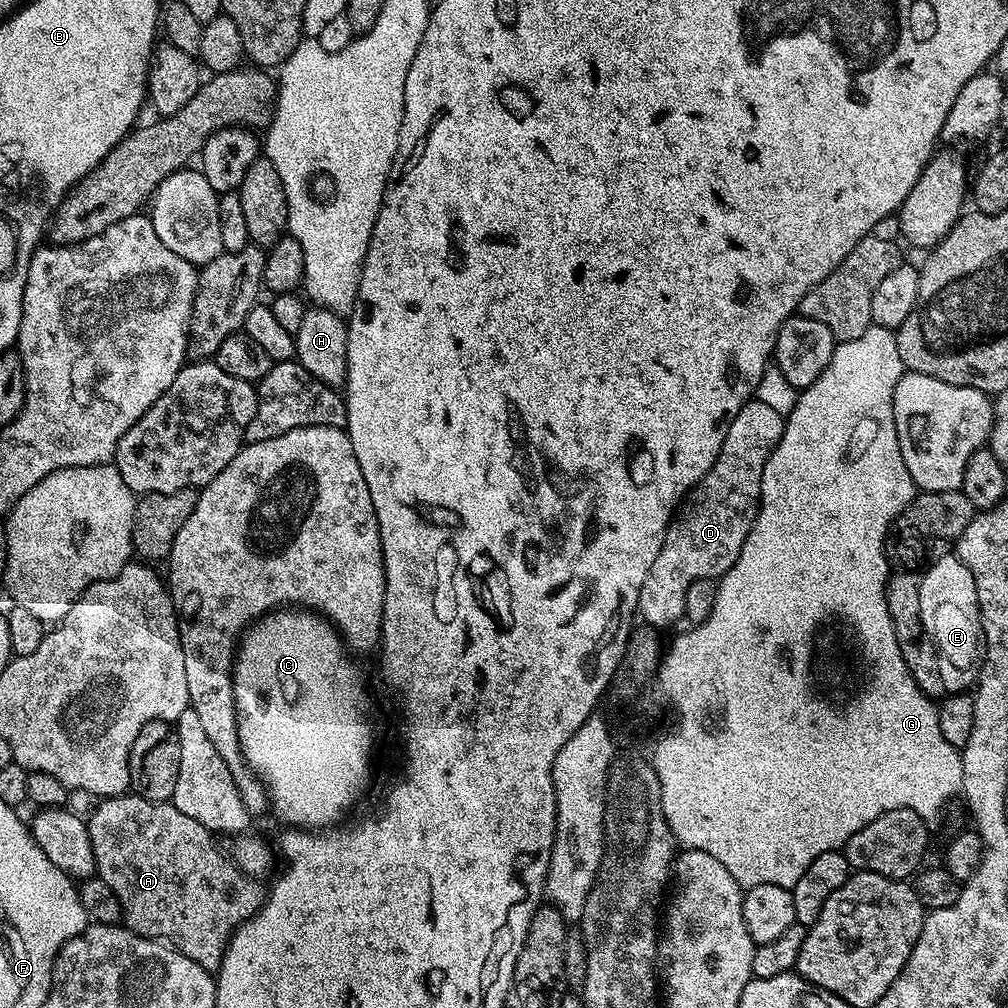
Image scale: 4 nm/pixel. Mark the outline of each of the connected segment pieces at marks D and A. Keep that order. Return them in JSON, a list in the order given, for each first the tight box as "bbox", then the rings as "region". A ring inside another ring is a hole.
[{"bbox":[636,398,785,630],"region":[[[755,398],[748,400],[742,406],[742,410],[738,410],[738,414],[734,418],[734,422],[730,422],[730,430],[726,430],[726,438],[722,442],[722,450],[718,450],[718,458],[714,462],[714,466],[710,466],[710,470],[700,479],[700,483],[692,489],[690,495],[681,503],[678,509],[678,515],[673,519],[672,523],[668,525],[664,541],[662,542],[662,550],[658,550],[658,558],[654,558],[654,566],[650,566],[650,571],[646,573],[646,578],[642,581],[642,590],[638,594],[638,602],[636,603],[636,611],[639,619],[645,625],[651,626],[657,630],[665,630],[671,624],[681,623],[684,620],[684,611],[686,610],[686,590],[690,590],[690,582],[695,580],[716,580],[724,576],[729,570],[730,566],[734,566],[734,562],[738,562],[742,546],[746,542],[746,538],[752,529],[752,523],[756,517],[756,509],[760,507],[760,491],[762,490],[762,470],[766,470],[766,462],[770,458],[770,454],[778,446],[778,442],[784,433],[785,417],[778,414],[778,410],[771,409],[766,406],[766,402],[757,400]]]},{"bbox":[86,794,265,973],"region":[[[125,794],[123,796],[109,796],[101,799],[97,804],[100,805],[93,810],[92,817],[89,815],[86,820],[90,834],[90,846],[94,846],[96,875],[100,877],[102,882],[106,882],[106,886],[110,886],[110,890],[118,898],[123,927],[129,928],[130,931],[139,936],[149,936],[151,940],[161,939],[165,941],[171,944],[177,952],[186,954],[186,958],[198,962],[198,966],[202,966],[207,972],[215,973],[219,969],[224,957],[224,950],[228,947],[228,939],[232,937],[233,931],[241,924],[245,924],[264,905],[265,885],[260,885],[263,883],[259,879],[247,876],[232,861],[232,857],[227,851],[220,852],[219,846],[216,845],[217,837],[206,826],[202,826],[202,822],[194,822],[194,818],[182,814],[182,810],[178,810],[171,802],[154,802],[135,794]]]}]

